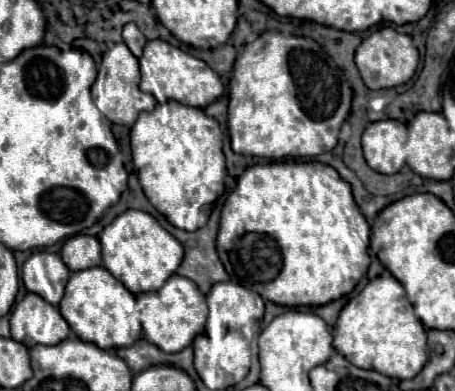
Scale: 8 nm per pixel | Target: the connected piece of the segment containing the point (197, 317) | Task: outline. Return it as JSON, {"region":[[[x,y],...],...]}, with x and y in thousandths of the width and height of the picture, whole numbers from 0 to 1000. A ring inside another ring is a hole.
{"region":[[[398,703],[371,708],[363,729],[345,744],[327,749],[305,749],[297,754],[297,785],[305,801],[310,821],[310,862],[323,867],[327,877],[345,882],[363,903],[389,903],[424,877],[433,852],[451,841],[451,816],[455,816],[455,780],[451,780],[451,754],[437,744],[437,734]]]}

